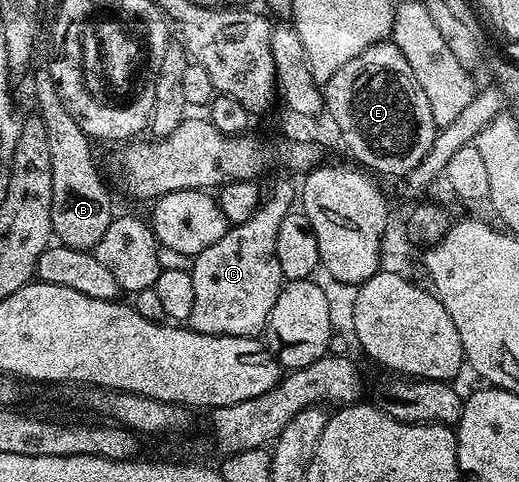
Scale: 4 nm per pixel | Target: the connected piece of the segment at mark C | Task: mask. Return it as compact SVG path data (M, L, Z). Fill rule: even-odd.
M282 180L274 188L271 200L263 199L258 209L244 223L227 227L224 238L199 256L193 257L193 263L188 271L192 278L192 287L196 293L196 303L192 306L188 324L200 334L213 336L253 336L257 337L263 331L272 314L272 306L276 306L276 298L283 286L280 262L276 262L276 233L280 231L280 222L292 211L292 203L296 200L296 188L288 181Z

